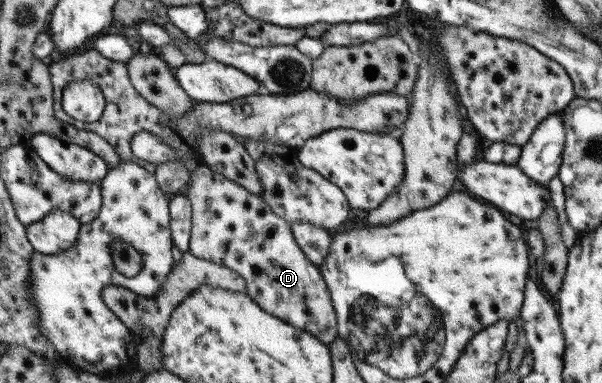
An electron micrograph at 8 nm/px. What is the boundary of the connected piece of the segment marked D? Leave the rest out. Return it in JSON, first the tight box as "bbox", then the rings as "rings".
{"bbox":[129,131,336,344],"rings":[[[146,131],[134,134],[129,141],[134,157],[154,165],[180,160],[188,172],[190,183],[184,190],[191,205],[191,229],[188,253],[228,267],[246,281],[246,294],[262,311],[304,330],[324,344],[334,341],[336,313],[330,293],[318,268],[302,253],[289,223],[274,214],[270,206],[230,179],[214,175],[199,159],[184,159],[165,145],[165,140]]]}

